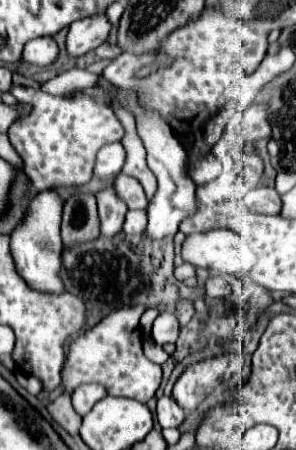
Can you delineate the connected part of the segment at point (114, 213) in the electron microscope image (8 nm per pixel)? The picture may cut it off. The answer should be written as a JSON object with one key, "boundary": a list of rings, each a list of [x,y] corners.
{"boundary":[[[113,187],[99,191],[95,197],[97,197],[97,205],[99,205],[101,237],[107,239],[107,237],[117,235],[125,221],[125,213],[127,213],[125,203],[113,193]]]}

